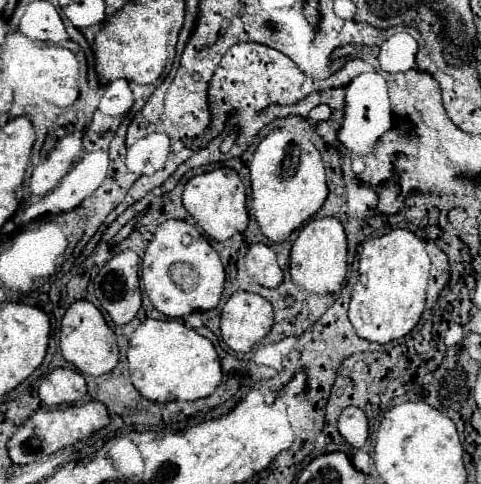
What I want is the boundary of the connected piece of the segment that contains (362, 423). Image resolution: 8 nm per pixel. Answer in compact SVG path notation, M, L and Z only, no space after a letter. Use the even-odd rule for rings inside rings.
M347 406L343 412L341 412L341 418L339 418L339 424L337 424L341 436L355 448L361 448L367 440L367 434L369 434L369 422L367 422L367 416L361 408L357 406Z

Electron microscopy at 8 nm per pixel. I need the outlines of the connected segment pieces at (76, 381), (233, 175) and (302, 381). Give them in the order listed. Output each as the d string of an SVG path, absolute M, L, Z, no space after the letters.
M55 368L39 384L39 398L49 404L73 404L87 394L85 378L69 368Z
M215 168L211 172L197 174L189 178L183 190L183 206L197 220L201 230L215 240L229 240L233 234L243 232L249 222L245 206L245 186L233 168Z
M299 372L299 374L295 374L295 376L283 386L283 392L287 392L287 394L299 394L299 392L305 390L305 386L307 386L307 376L305 376L305 372Z

